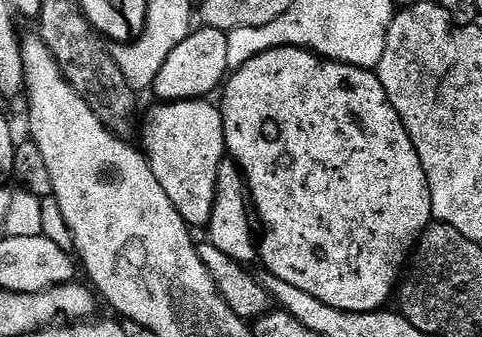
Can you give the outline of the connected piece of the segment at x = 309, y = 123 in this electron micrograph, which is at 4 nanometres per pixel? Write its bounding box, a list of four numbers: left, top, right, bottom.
[219,47,434,313]

